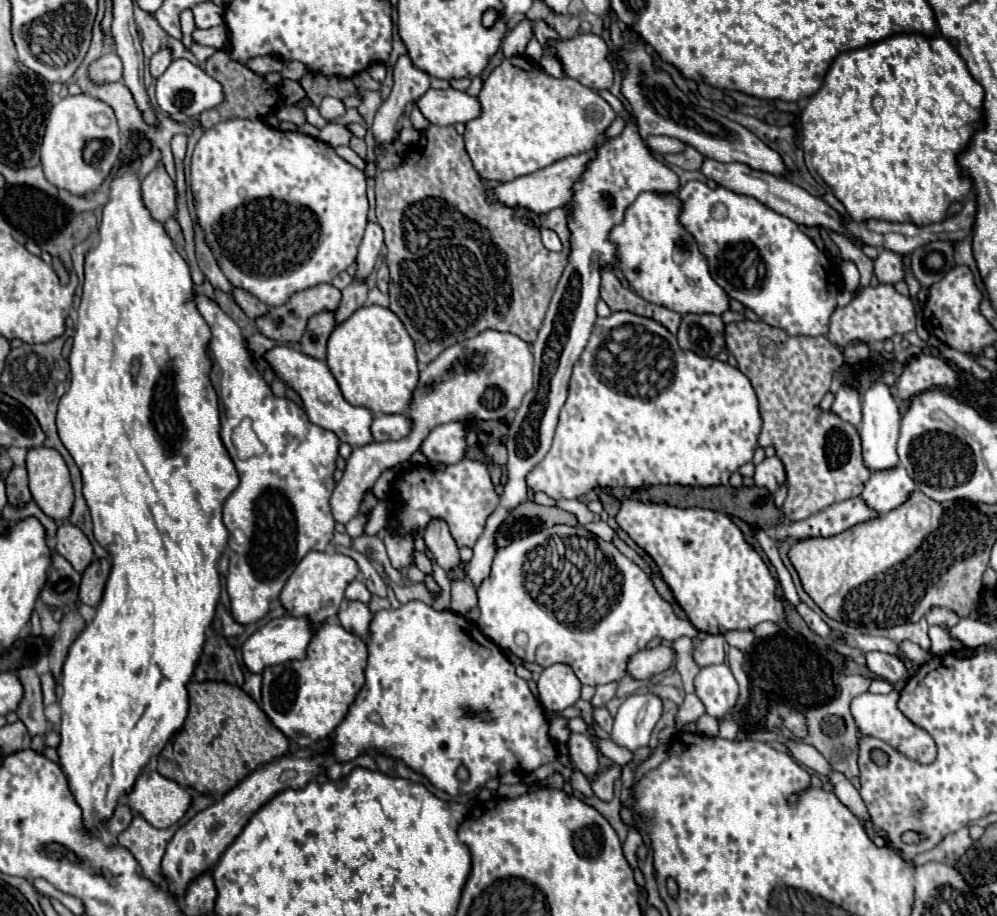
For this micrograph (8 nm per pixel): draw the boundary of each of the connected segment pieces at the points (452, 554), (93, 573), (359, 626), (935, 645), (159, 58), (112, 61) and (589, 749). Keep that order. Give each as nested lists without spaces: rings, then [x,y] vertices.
[[[431,521],[423,533],[423,539],[425,539],[425,545],[433,553],[439,567],[443,567],[445,571],[459,567],[459,563],[461,563],[459,549],[457,549],[445,521]]]
[[[95,559],[83,571],[83,579],[81,579],[81,585],[79,585],[79,601],[81,603],[87,603],[91,607],[99,605],[107,577],[109,577],[109,571],[111,571],[109,559]]]
[[[349,601],[347,607],[339,611],[337,619],[339,619],[339,623],[347,631],[351,631],[351,633],[355,633],[355,635],[359,635],[363,639],[367,637],[367,627],[369,627],[369,621],[371,621],[371,611],[361,601]]]
[[[941,625],[929,627],[929,639],[931,639],[931,653],[933,655],[955,653],[955,651],[963,649],[963,645],[959,645],[959,641],[955,641],[955,637],[951,637],[951,633],[947,633],[947,629],[943,629]]]
[[[163,49],[163,51],[155,53],[155,55],[151,57],[151,63],[149,63],[151,75],[157,79],[157,77],[167,69],[167,65],[169,65],[169,63],[171,63],[171,53],[169,53],[167,49]]]
[[[107,53],[89,67],[89,75],[95,83],[107,81],[121,81],[123,79],[123,63],[119,61],[117,53]]]
[[[571,733],[567,745],[569,745],[569,753],[571,753],[573,763],[585,773],[585,777],[597,775],[599,757],[597,757],[597,751],[595,751],[593,743],[589,741],[589,737],[581,735],[581,733]]]

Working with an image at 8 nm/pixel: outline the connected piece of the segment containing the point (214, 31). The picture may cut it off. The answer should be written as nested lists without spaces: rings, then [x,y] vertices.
[[[211,27],[207,31],[195,29],[193,31],[193,41],[199,43],[199,45],[211,45],[215,49],[227,49],[229,31],[227,31],[227,27]]]

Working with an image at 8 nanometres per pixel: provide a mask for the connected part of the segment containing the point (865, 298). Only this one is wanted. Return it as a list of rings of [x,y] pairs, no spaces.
[[[877,285],[877,287],[863,287],[859,293],[851,299],[849,305],[837,307],[829,321],[829,333],[827,339],[831,343],[837,343],[841,347],[849,345],[849,341],[861,341],[867,345],[883,343],[885,339],[891,339],[893,335],[915,331],[915,309],[909,297],[899,295],[893,285]]]

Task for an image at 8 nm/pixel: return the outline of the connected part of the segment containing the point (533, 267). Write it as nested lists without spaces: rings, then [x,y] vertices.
[[[429,125],[405,159],[399,169],[379,171],[375,177],[375,195],[377,221],[385,231],[385,245],[389,249],[385,257],[391,273],[389,309],[401,319],[415,341],[417,361],[425,365],[443,349],[475,337],[483,329],[509,331],[533,343],[539,321],[543,321],[551,295],[565,269],[567,253],[547,251],[537,227],[529,227],[515,219],[509,207],[487,203],[487,189],[471,165],[463,137],[451,125]]]

